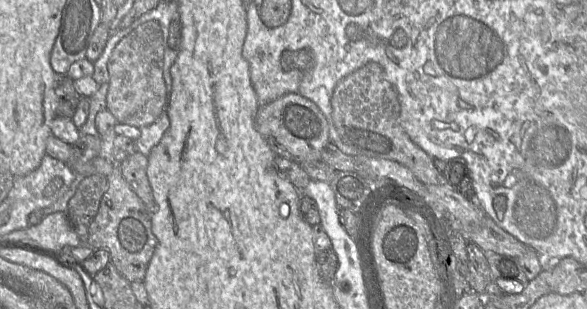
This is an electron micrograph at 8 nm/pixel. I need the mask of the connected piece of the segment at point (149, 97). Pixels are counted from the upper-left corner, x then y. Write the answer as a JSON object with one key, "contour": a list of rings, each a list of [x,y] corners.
{"contour":[[[156,20],[139,25],[114,47],[107,63],[109,89],[106,98],[106,109],[116,118],[117,123],[143,128],[154,123],[166,111],[168,90],[163,73],[164,52],[164,30]]]}

